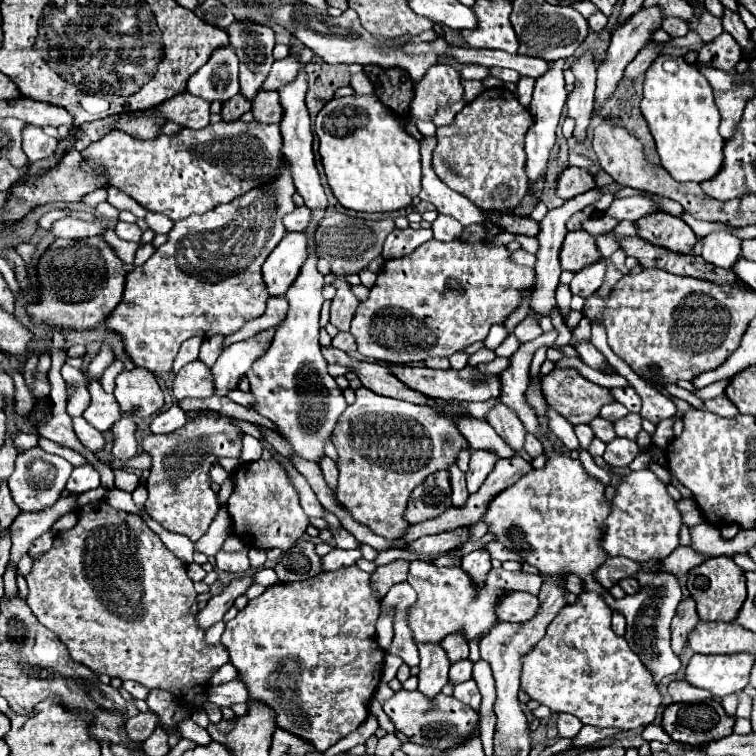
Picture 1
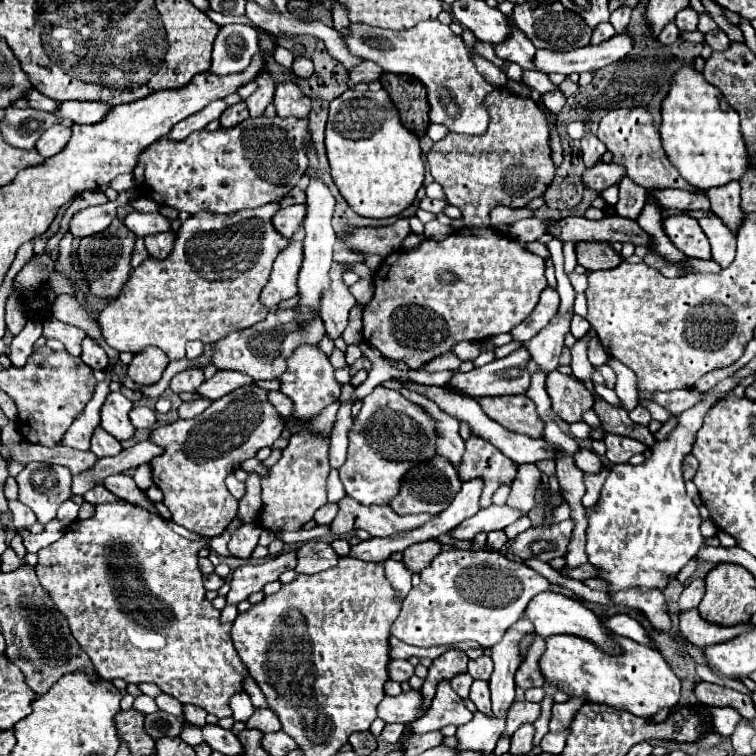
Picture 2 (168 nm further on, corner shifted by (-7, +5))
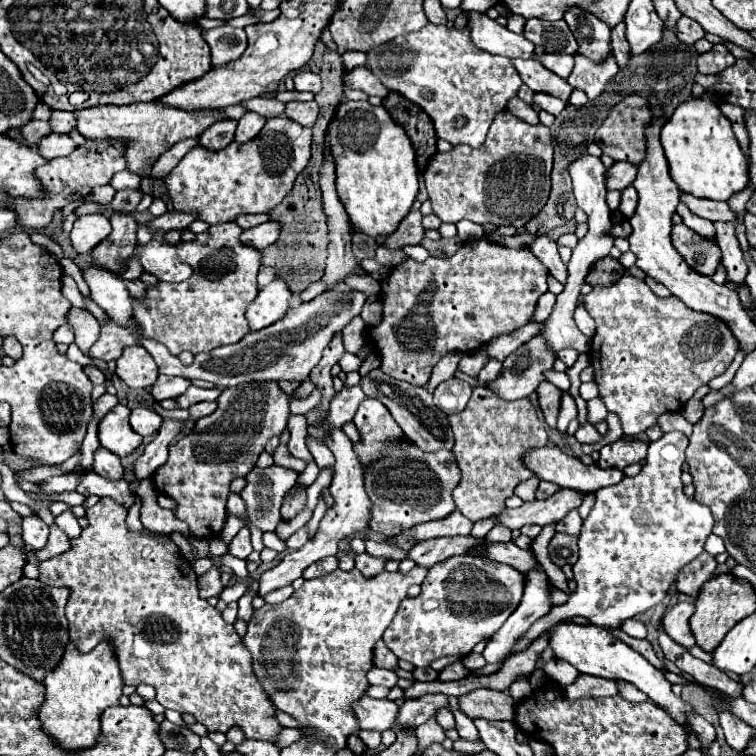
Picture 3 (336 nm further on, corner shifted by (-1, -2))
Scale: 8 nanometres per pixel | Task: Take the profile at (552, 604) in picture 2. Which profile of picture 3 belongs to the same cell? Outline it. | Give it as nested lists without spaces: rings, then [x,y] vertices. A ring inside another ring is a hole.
[[[561,621],[561,623],[553,625],[549,631],[551,631],[549,645],[553,647],[553,653],[557,657],[569,661],[579,673],[587,673],[587,675],[595,675],[595,677],[603,677],[603,679],[613,679],[613,681],[627,681],[627,683],[635,685],[641,693],[647,693],[651,703],[659,705],[679,725],[685,727],[687,743],[691,749],[701,749],[701,741],[697,739],[697,733],[687,723],[689,713],[695,713],[695,709],[687,701],[683,701],[681,697],[675,697],[675,693],[671,691],[671,683],[645,657],[641,657],[637,651],[633,651],[629,645],[625,645],[613,633],[609,633],[605,629],[597,629],[595,625],[575,625],[575,623]]]

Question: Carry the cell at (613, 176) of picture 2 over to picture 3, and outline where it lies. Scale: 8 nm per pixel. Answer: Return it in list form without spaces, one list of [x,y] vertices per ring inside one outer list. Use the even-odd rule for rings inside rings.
[[[627,161],[615,163],[607,171],[607,189],[623,191],[625,187],[629,187],[635,181],[635,173],[637,173],[637,165],[631,165]]]

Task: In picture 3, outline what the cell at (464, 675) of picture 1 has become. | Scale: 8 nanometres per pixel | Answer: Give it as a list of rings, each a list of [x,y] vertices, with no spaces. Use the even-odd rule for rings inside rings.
[[[437,693],[437,695],[425,695],[413,701],[405,701],[399,707],[395,729],[401,729],[403,725],[407,727],[419,727],[423,725],[431,715],[435,715],[439,709],[447,705],[447,697]]]

